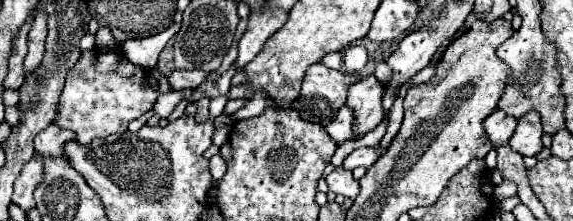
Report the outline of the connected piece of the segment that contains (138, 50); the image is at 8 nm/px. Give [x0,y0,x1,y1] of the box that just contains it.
[125,23,179,69]

